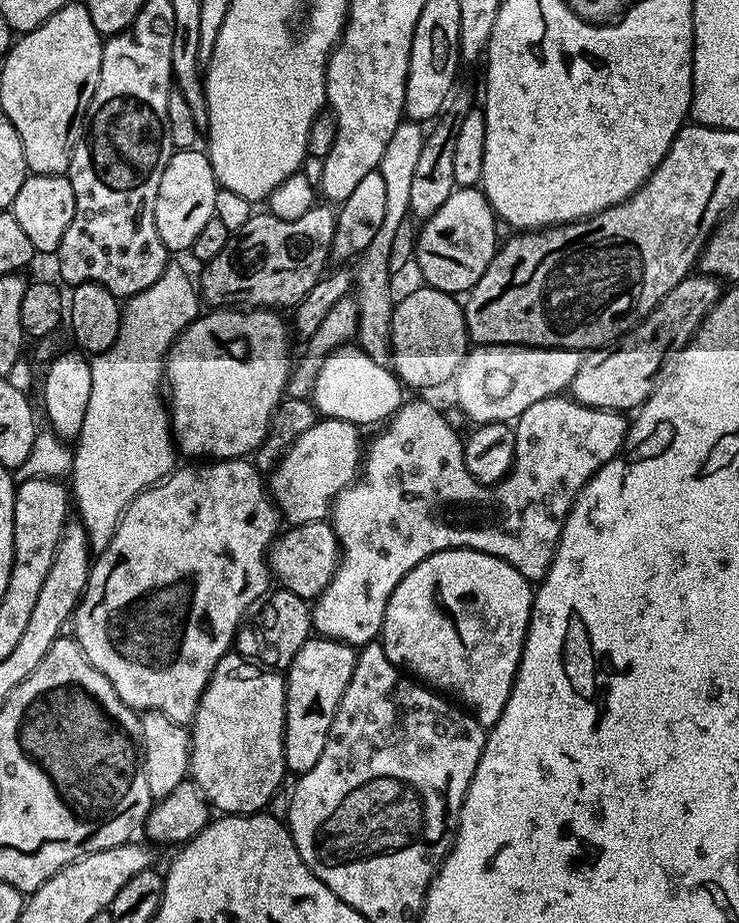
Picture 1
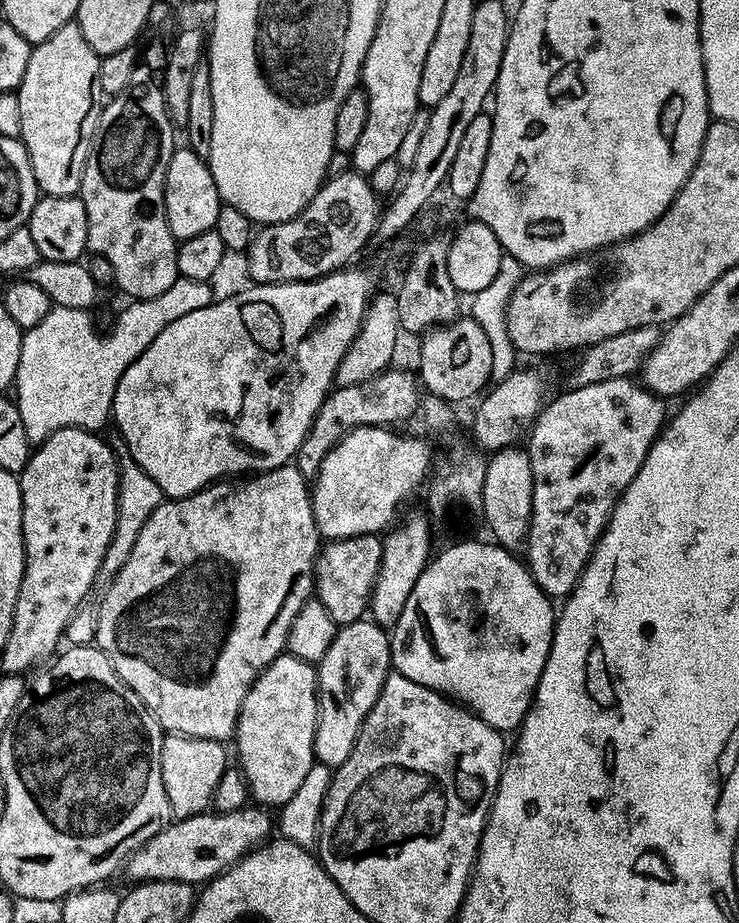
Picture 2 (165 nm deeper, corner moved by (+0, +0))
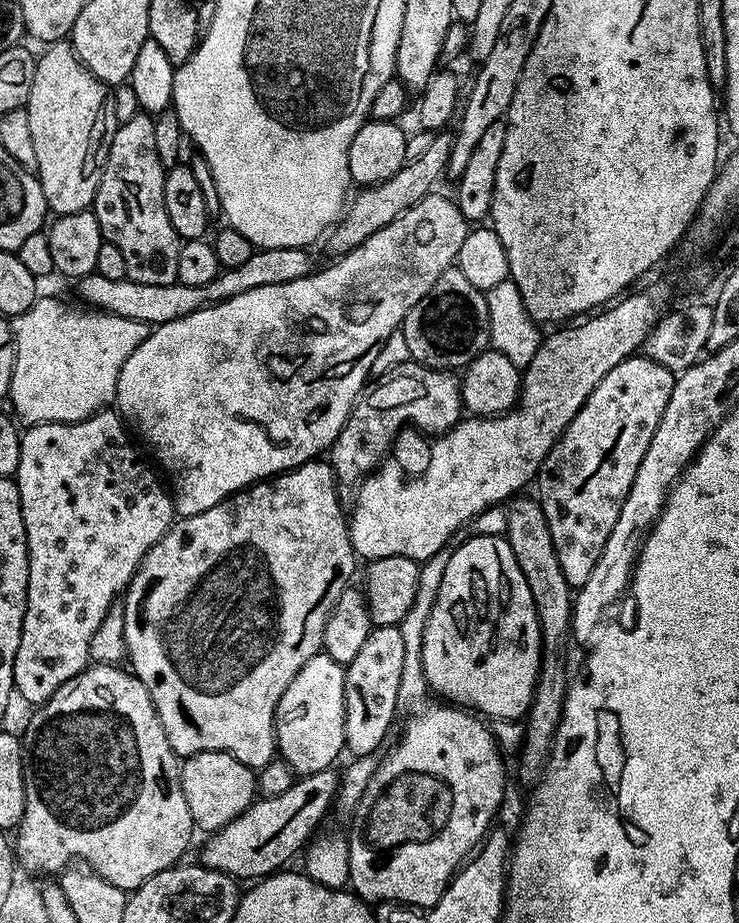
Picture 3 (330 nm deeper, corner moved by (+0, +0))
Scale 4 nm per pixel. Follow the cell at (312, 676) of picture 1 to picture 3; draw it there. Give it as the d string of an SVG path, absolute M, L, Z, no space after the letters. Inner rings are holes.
M397 625L373 627L371 634L362 642L354 662L344 669L344 747L353 757L370 756L379 753L380 743L392 728L392 719L398 716L398 681L402 675L402 634Z

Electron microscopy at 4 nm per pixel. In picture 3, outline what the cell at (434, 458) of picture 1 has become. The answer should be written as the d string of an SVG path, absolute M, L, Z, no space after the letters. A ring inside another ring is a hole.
M643 354L618 362L618 366L594 386L590 398L586 398L582 410L574 414L574 422L566 426L540 467L538 503L550 526L558 566L562 566L562 574L566 574L566 582L573 590L590 578L590 570L594 570L594 562L598 562L602 546L606 546L606 538L610 538L610 530L614 530L614 522L618 522L618 510L622 510L622 502L626 502L626 494L630 494L630 486L634 486L634 474L638 474L638 466L646 455L646 446L650 446L650 438L654 438L654 430L658 430L658 422L662 422L676 377L677 373Z

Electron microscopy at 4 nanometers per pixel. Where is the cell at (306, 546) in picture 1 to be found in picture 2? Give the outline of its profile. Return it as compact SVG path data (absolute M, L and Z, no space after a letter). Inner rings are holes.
M374 535L334 540L321 547L316 562L314 592L338 626L365 619L370 608L372 590L380 576L383 545L383 539Z

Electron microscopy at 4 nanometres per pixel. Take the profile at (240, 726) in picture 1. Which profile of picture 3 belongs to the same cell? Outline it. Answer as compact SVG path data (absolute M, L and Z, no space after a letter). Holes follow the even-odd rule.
M323 650L311 656L294 674L294 682L286 686L286 694L276 707L276 746L279 759L282 759L292 768L297 777L309 776L333 767L344 747L344 669L345 665L334 662Z

